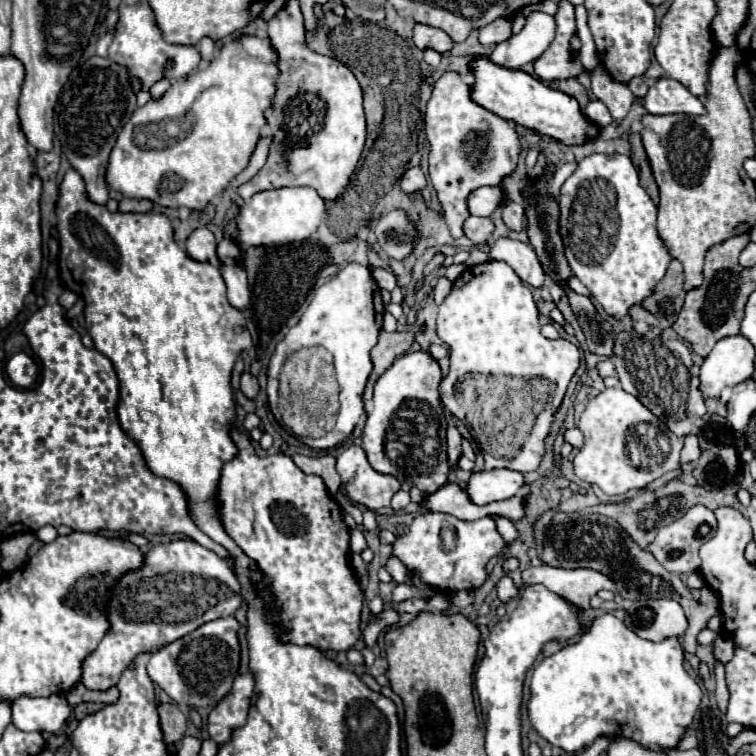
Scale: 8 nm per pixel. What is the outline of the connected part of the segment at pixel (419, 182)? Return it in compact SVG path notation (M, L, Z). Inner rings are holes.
M410 168L410 170L406 170L404 176L402 176L402 180L400 180L400 188L402 188L402 192L406 192L406 194L420 192L424 186L426 186L426 176L422 174L420 168Z

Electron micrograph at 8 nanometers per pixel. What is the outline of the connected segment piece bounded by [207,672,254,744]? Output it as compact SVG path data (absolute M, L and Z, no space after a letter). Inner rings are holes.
M246 672L237 677L230 694L218 703L207 719L207 730L211 739L226 744L232 738L232 730L246 722L246 714L254 694L254 674Z

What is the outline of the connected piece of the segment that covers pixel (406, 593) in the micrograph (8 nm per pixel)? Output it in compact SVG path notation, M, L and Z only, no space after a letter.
M397 584L392 591L392 602L401 602L415 596L415 592L411 586L407 584Z

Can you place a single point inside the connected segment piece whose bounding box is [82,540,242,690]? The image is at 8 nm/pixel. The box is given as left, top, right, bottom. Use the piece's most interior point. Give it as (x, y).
(182, 585)

